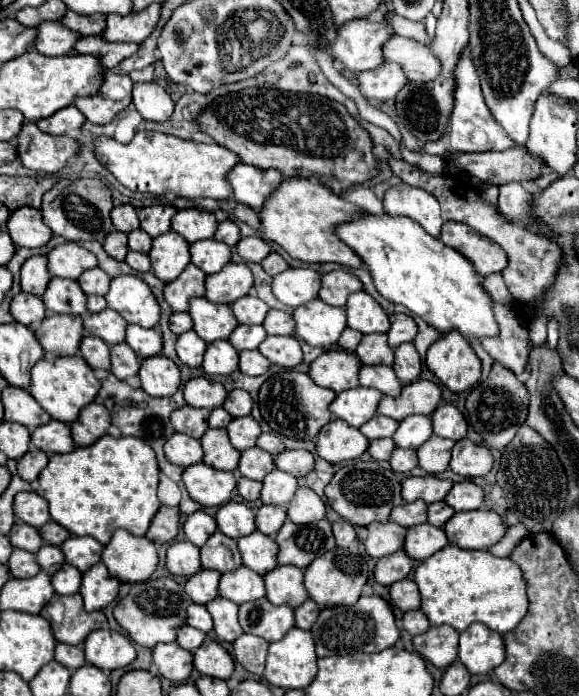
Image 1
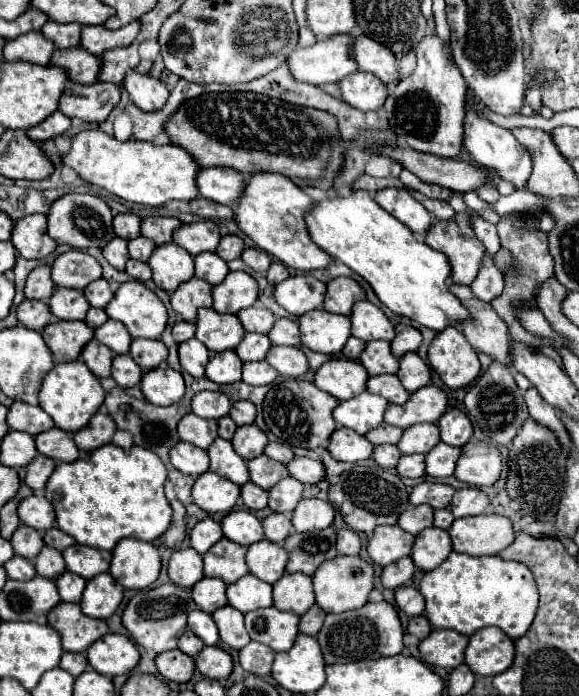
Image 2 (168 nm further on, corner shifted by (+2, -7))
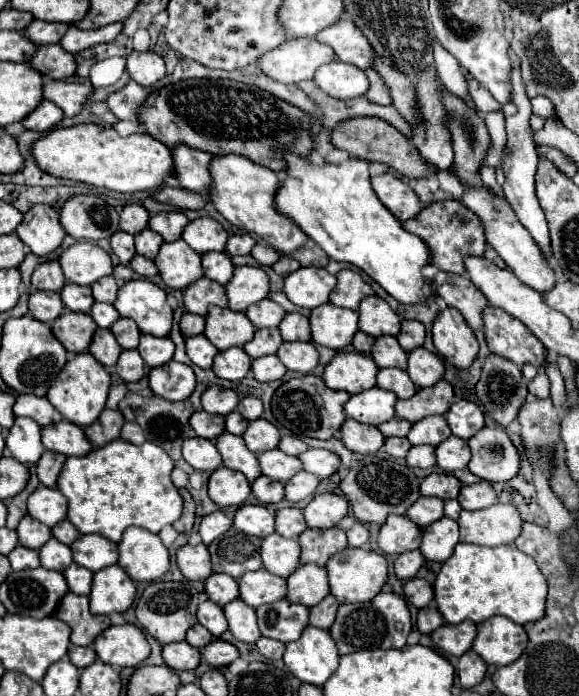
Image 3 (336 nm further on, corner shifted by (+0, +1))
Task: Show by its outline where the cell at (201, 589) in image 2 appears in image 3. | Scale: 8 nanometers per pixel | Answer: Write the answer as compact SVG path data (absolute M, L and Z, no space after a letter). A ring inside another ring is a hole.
M211 574L205 580L205 594L217 606L225 606L227 602L239 598L239 588L237 588L237 582L229 574Z

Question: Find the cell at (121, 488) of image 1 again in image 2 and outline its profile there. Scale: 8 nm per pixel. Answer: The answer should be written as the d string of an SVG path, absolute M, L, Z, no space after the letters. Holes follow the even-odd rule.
M107 444L91 452L87 460L75 460L71 464L61 462L53 476L47 482L45 496L55 506L57 526L73 536L79 544L93 546L99 550L113 550L113 546L123 538L139 538L145 542L157 540L169 528L173 520L173 510L165 498L163 486L167 482L167 468L161 458L141 446L133 446L131 450L123 450L119 446Z

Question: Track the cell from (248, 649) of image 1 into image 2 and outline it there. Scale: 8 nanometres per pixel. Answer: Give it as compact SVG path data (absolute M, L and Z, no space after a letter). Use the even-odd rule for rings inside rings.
M249 642L245 648L239 650L241 666L247 672L257 674L257 676L269 674L271 666L273 666L273 660L275 660L275 652L261 642Z

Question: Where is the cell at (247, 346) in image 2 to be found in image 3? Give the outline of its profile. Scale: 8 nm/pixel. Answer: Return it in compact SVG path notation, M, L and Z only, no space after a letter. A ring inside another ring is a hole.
M255 330L255 336L251 342L247 342L247 346L243 346L243 350L251 356L251 358L261 358L267 354L275 354L277 348L281 346L281 334L279 330Z

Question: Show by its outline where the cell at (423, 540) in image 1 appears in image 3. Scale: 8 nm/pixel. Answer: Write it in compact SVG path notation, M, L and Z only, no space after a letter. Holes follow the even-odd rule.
M441 518L431 526L423 528L419 552L429 562L445 562L445 558L453 554L457 542L459 542L457 522L451 518Z

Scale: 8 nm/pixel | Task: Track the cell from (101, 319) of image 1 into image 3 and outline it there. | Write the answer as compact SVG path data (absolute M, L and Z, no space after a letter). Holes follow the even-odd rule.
M119 318L119 320L111 326L111 332L113 332L113 336L117 338L117 342L119 342L121 348L137 348L141 332L139 332L139 328L137 328L137 324L135 324L133 320L129 320L129 318Z

